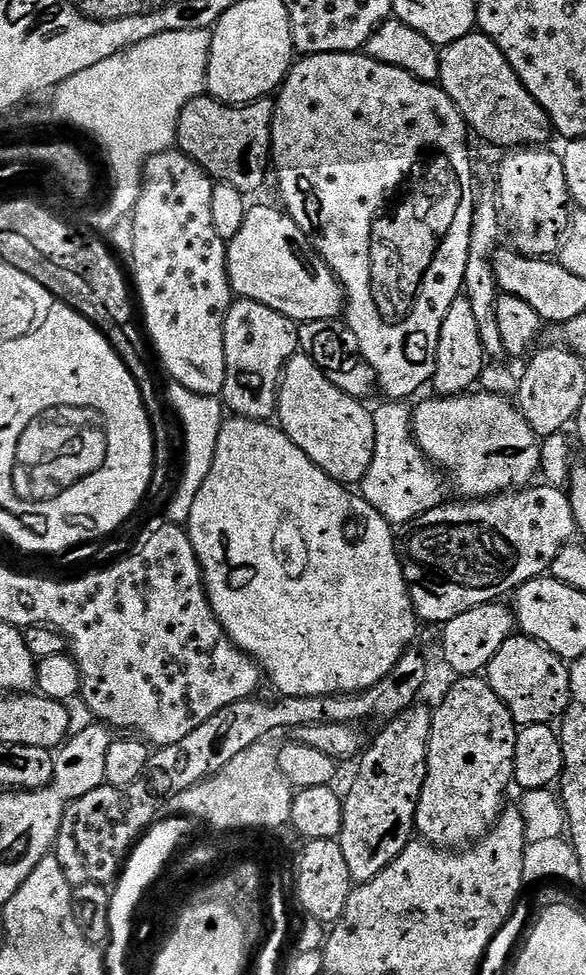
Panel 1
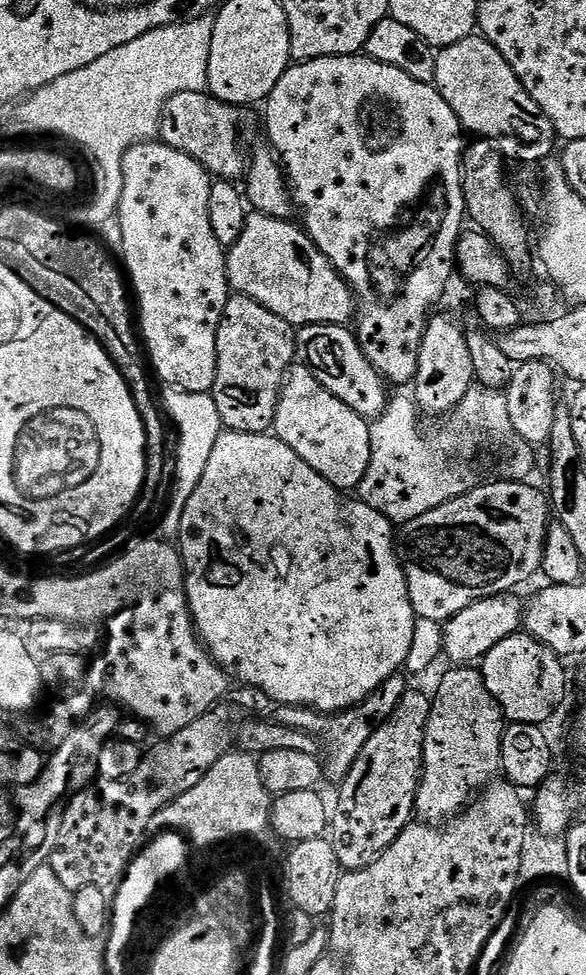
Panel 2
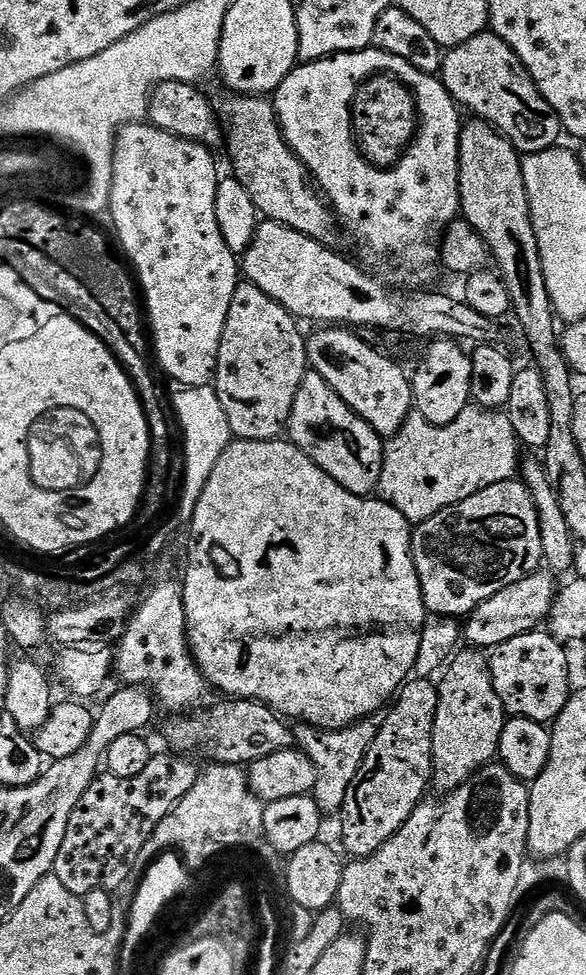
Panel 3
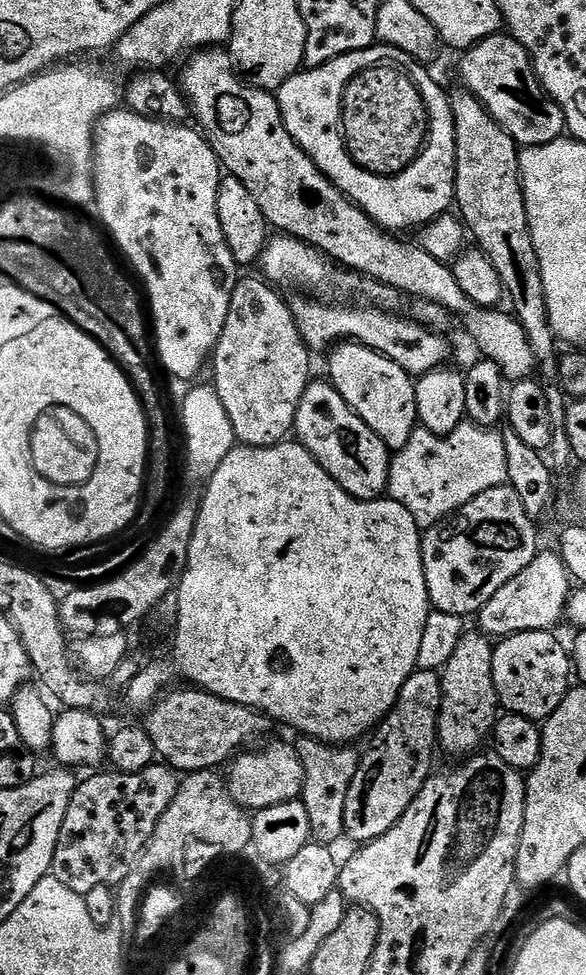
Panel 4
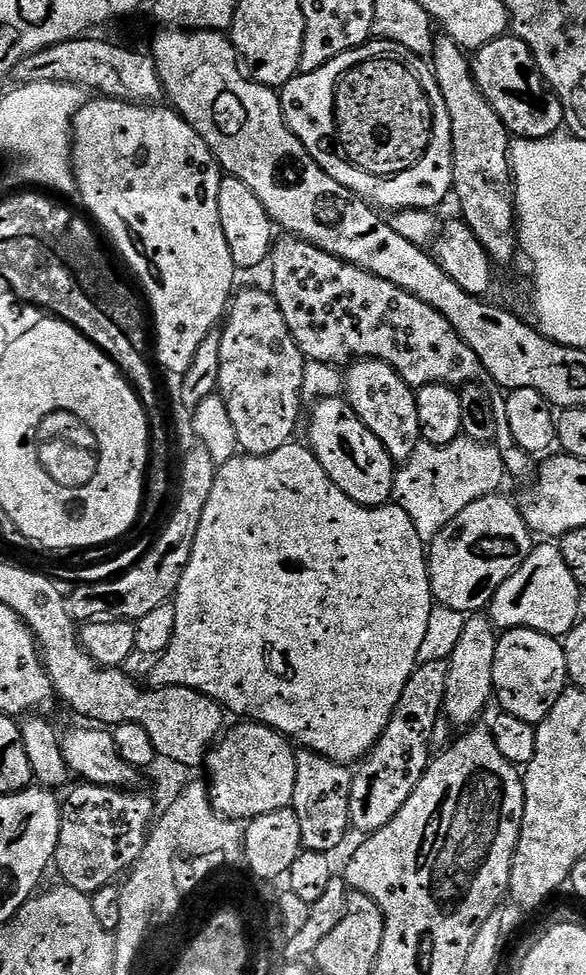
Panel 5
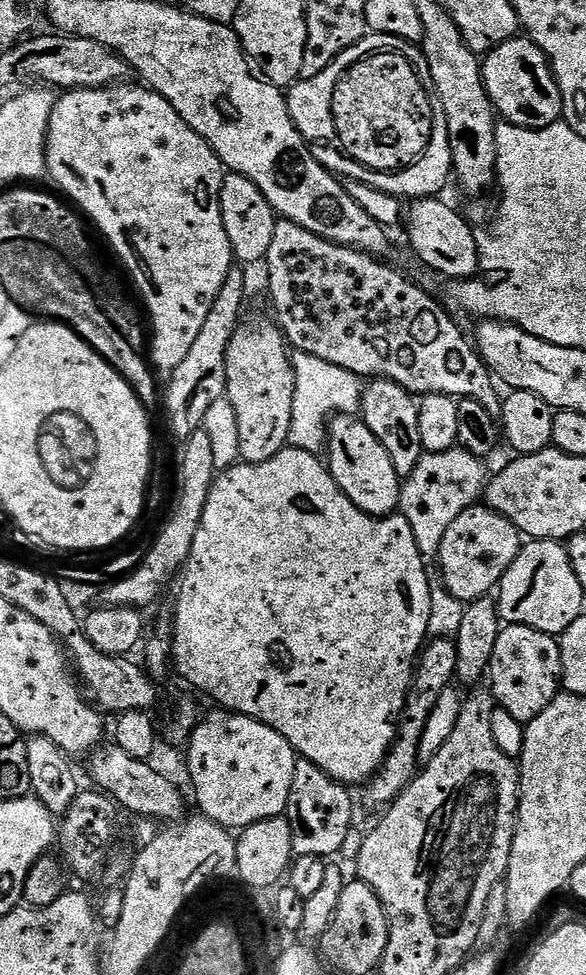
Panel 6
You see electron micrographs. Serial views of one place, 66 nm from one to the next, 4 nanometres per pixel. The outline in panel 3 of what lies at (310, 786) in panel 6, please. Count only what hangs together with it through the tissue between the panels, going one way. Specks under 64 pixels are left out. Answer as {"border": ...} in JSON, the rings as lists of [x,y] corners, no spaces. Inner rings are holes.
{"border":[[[377,714],[367,716],[365,720],[360,720],[356,724],[351,724],[345,728],[315,728],[313,724],[303,722],[295,725],[296,748],[305,752],[314,762],[316,777],[311,790],[311,797],[316,801],[321,813],[339,813],[346,802],[346,794],[374,742],[378,738],[378,730],[384,725],[384,716]]]}

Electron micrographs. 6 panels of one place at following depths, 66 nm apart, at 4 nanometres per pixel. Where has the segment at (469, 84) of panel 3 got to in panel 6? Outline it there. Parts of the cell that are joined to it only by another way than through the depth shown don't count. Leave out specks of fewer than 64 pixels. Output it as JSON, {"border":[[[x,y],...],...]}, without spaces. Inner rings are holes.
{"border":[[[513,38],[502,42],[483,57],[482,67],[492,107],[507,123],[523,128],[545,128],[563,117],[564,103],[552,73],[552,63],[533,40]]]}

